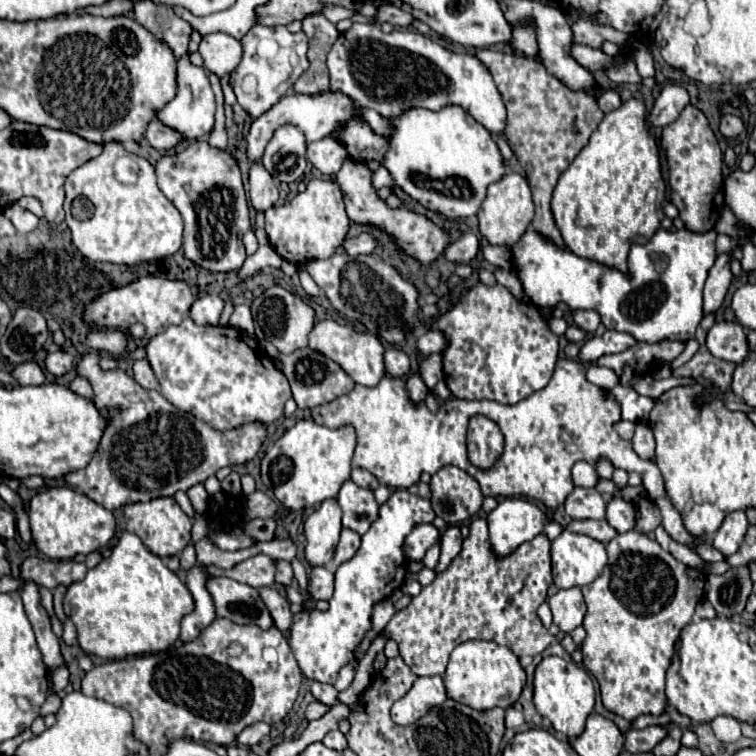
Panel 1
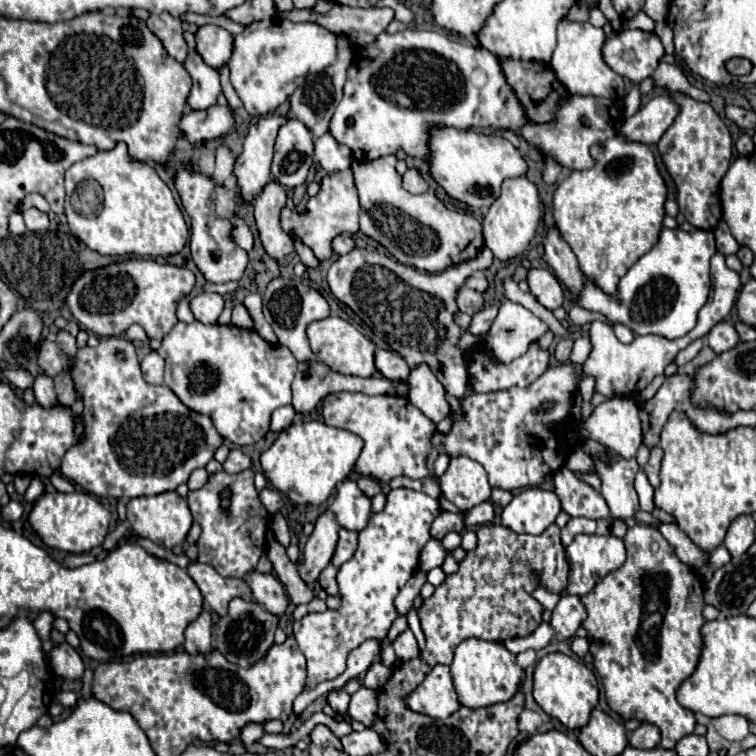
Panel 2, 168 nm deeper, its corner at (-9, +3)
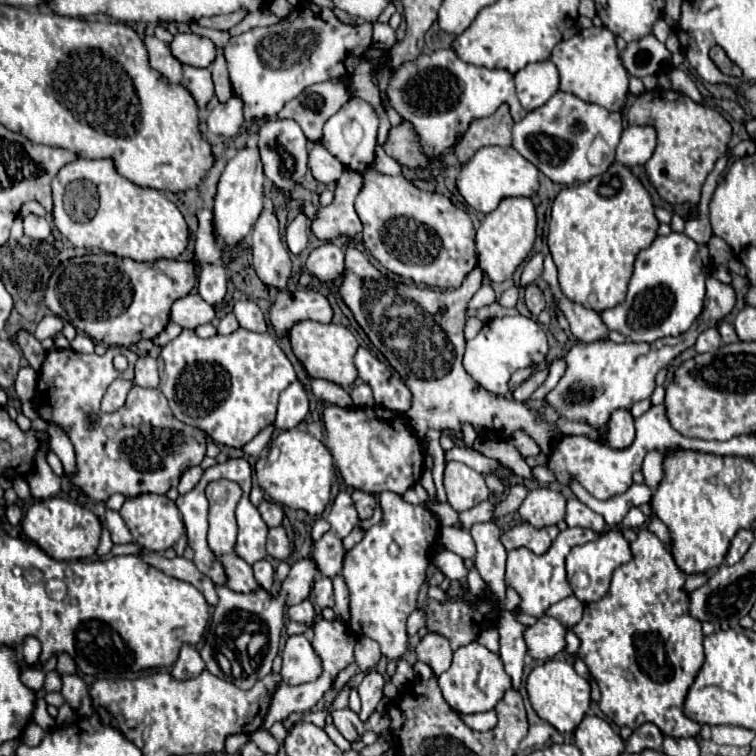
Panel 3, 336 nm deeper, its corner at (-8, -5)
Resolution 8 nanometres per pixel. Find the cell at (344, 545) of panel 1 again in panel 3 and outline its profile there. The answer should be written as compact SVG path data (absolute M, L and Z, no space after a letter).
M328 532L316 542L316 546L312 550L312 556L314 556L314 560L318 560L318 570L324 576L334 578L342 570L346 550L342 546L342 540L336 534Z

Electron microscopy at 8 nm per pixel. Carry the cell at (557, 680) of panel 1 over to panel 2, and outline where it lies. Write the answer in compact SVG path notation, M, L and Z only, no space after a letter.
M553 652L543 656L533 672L533 698L543 708L545 714L557 718L565 728L579 730L589 722L591 710L597 706L599 690L593 670L581 659Z

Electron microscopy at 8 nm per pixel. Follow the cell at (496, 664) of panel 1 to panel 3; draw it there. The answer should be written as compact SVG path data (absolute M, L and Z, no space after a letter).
M474 642L466 648L458 648L452 658L452 666L442 676L438 676L438 684L444 700L450 704L452 710L462 714L476 714L492 710L502 700L504 692L512 686L512 680L504 670L502 658Z

